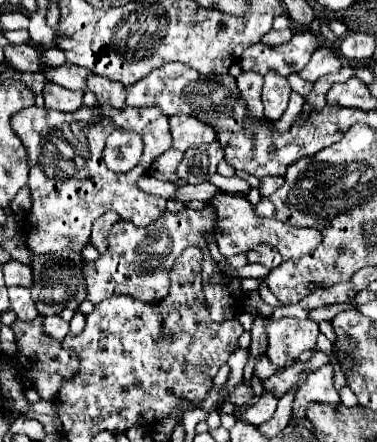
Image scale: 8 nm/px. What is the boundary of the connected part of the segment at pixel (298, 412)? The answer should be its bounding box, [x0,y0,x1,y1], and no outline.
[292,365,340,417]

